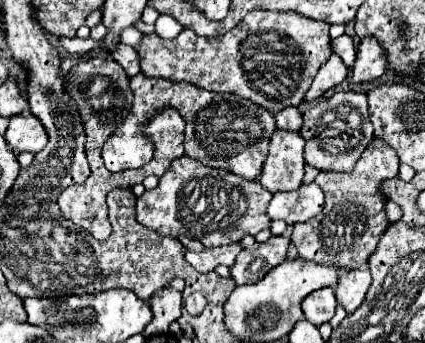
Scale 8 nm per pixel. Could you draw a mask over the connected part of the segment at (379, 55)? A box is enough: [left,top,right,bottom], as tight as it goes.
[349,38,387,84]

